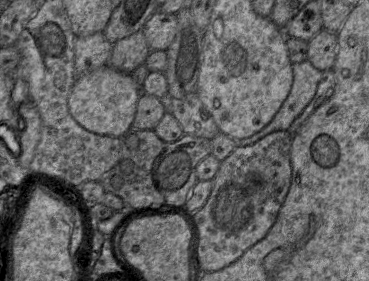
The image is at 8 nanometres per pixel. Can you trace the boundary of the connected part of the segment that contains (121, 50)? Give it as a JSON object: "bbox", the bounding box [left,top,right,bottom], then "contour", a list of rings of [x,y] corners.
{"bbox":[108,30,151,73],"contour":[[[143,30],[120,39],[113,45],[108,64],[124,73],[132,73],[137,67],[145,64],[151,52]]]}

